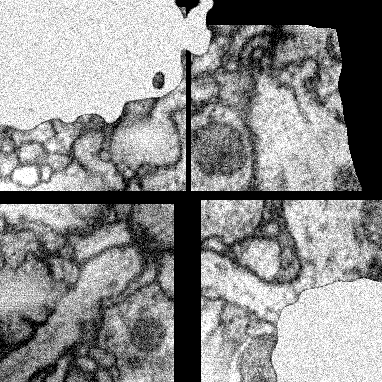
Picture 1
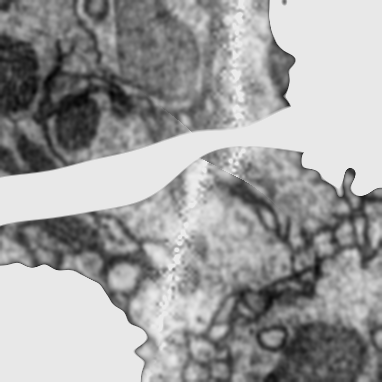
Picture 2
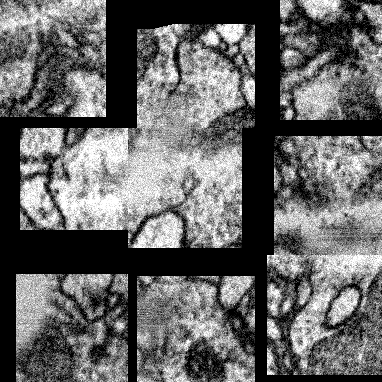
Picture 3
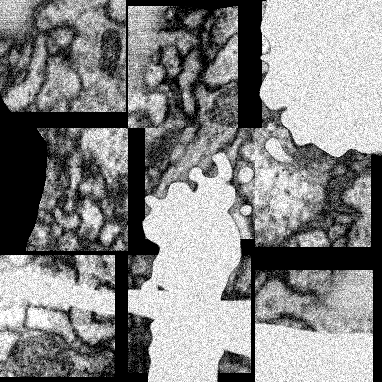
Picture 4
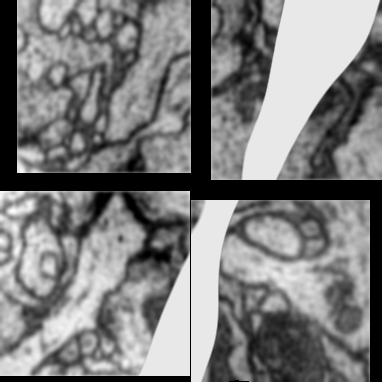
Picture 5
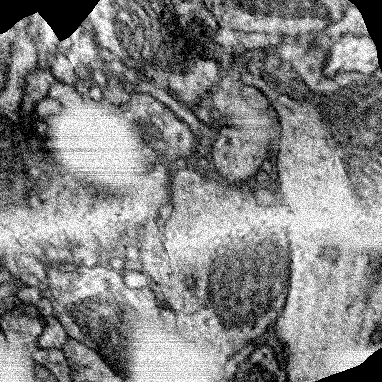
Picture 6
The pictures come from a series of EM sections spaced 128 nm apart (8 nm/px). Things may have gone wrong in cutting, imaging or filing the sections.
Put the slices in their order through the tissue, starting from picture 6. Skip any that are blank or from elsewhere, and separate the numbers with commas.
6, 1, 5, 4, 3, 2

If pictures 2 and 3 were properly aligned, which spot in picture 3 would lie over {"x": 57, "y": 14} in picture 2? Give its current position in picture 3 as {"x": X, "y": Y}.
{"x": 206, "y": 83}

